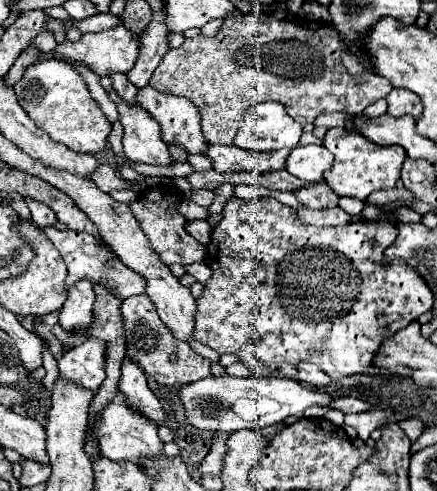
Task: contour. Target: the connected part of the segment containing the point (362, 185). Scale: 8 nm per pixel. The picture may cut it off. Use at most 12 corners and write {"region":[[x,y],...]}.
{"region":[[330,128],[334,166],[324,180],[338,196],[365,203],[362,218],[385,217],[367,202],[394,188],[404,148],[384,148],[358,132]]}

